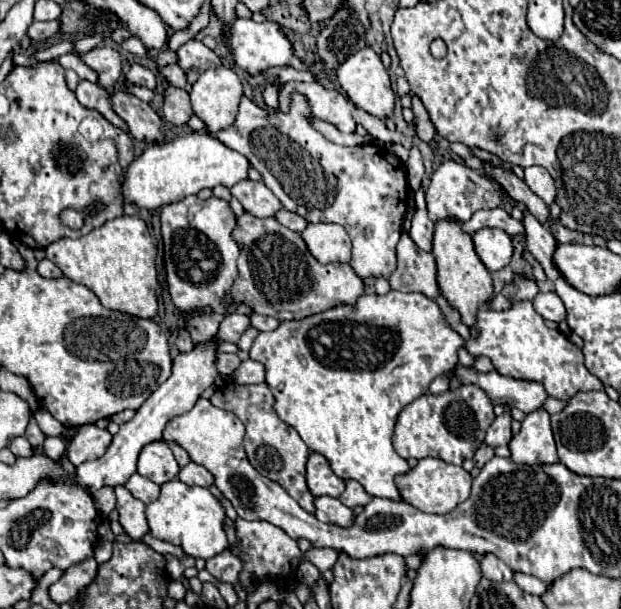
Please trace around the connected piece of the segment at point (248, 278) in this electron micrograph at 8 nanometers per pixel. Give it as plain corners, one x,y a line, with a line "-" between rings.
243,212
233,238
241,248
239,278
227,302
249,304
253,312
277,320
301,320
339,304
355,304
365,294
363,280
349,264
319,264
307,250
299,232
281,226
275,218
257,218

